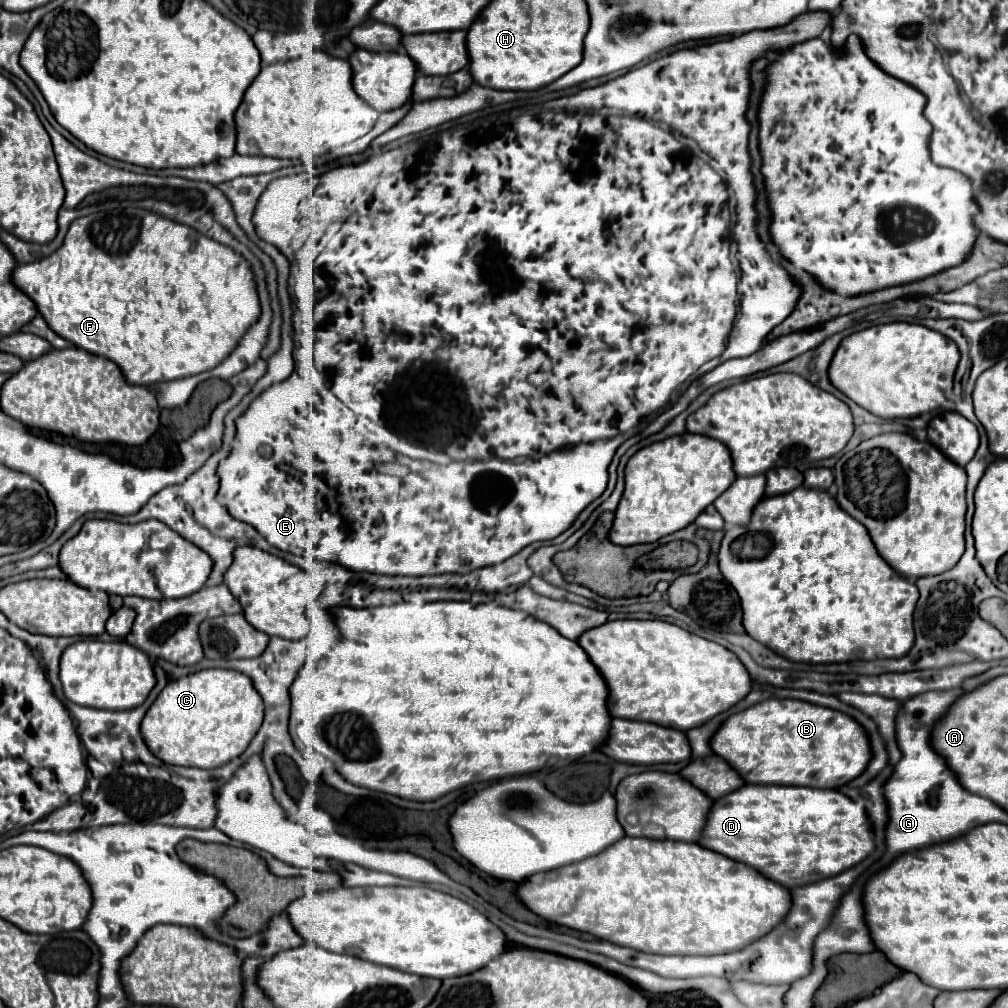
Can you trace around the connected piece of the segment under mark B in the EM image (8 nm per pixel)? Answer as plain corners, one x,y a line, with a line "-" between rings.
770,697
760,701
740,713
730,715
718,731
710,739
710,749
720,755
728,765
738,771
738,775
746,783
760,785
796,785
796,787
816,787
816,789
838,789
848,781
856,779
864,765
868,765
868,757
872,757
868,737
864,737
864,729
856,725
844,713
836,713
834,709
816,707
798,699
780,699

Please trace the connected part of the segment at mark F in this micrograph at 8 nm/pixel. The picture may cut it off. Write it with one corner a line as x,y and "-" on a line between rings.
136,207
100,211
100,213
92,213
92,215
74,219
66,233
62,247
46,259
40,259
36,263
18,265
12,273
12,281
28,297
32,297
38,311
42,313
42,317
46,319
46,323
50,325
50,329
54,333
58,333
62,339
74,343
76,347
80,347
92,355
100,355
104,359
114,361
122,369
122,375
126,377
126,381
132,385
154,385
154,383
160,383
162,379
172,381
172,379
198,375
202,371
210,371
212,367
220,365
220,361
224,361
224,357
228,357
228,353
232,353
232,349
238,345
240,337
248,331
250,325
256,323
256,317
260,317
260,301
258,301
258,293
256,293
254,273
252,273
248,261
244,261
244,257
240,257
226,245
220,245
220,243
196,233
196,229
192,229
188,225
170,221
162,215
156,215
156,213
150,213
144,209
136,209

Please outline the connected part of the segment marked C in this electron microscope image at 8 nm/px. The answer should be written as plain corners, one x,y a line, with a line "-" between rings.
204,669
170,681
152,707
146,711
140,731
144,737
146,747
158,757
162,763
168,765
182,765
182,767
198,767
198,769
216,769
228,763
232,757
244,753
256,731
260,729
260,721
264,717
264,701
256,689
252,689
252,681
238,671
228,669

